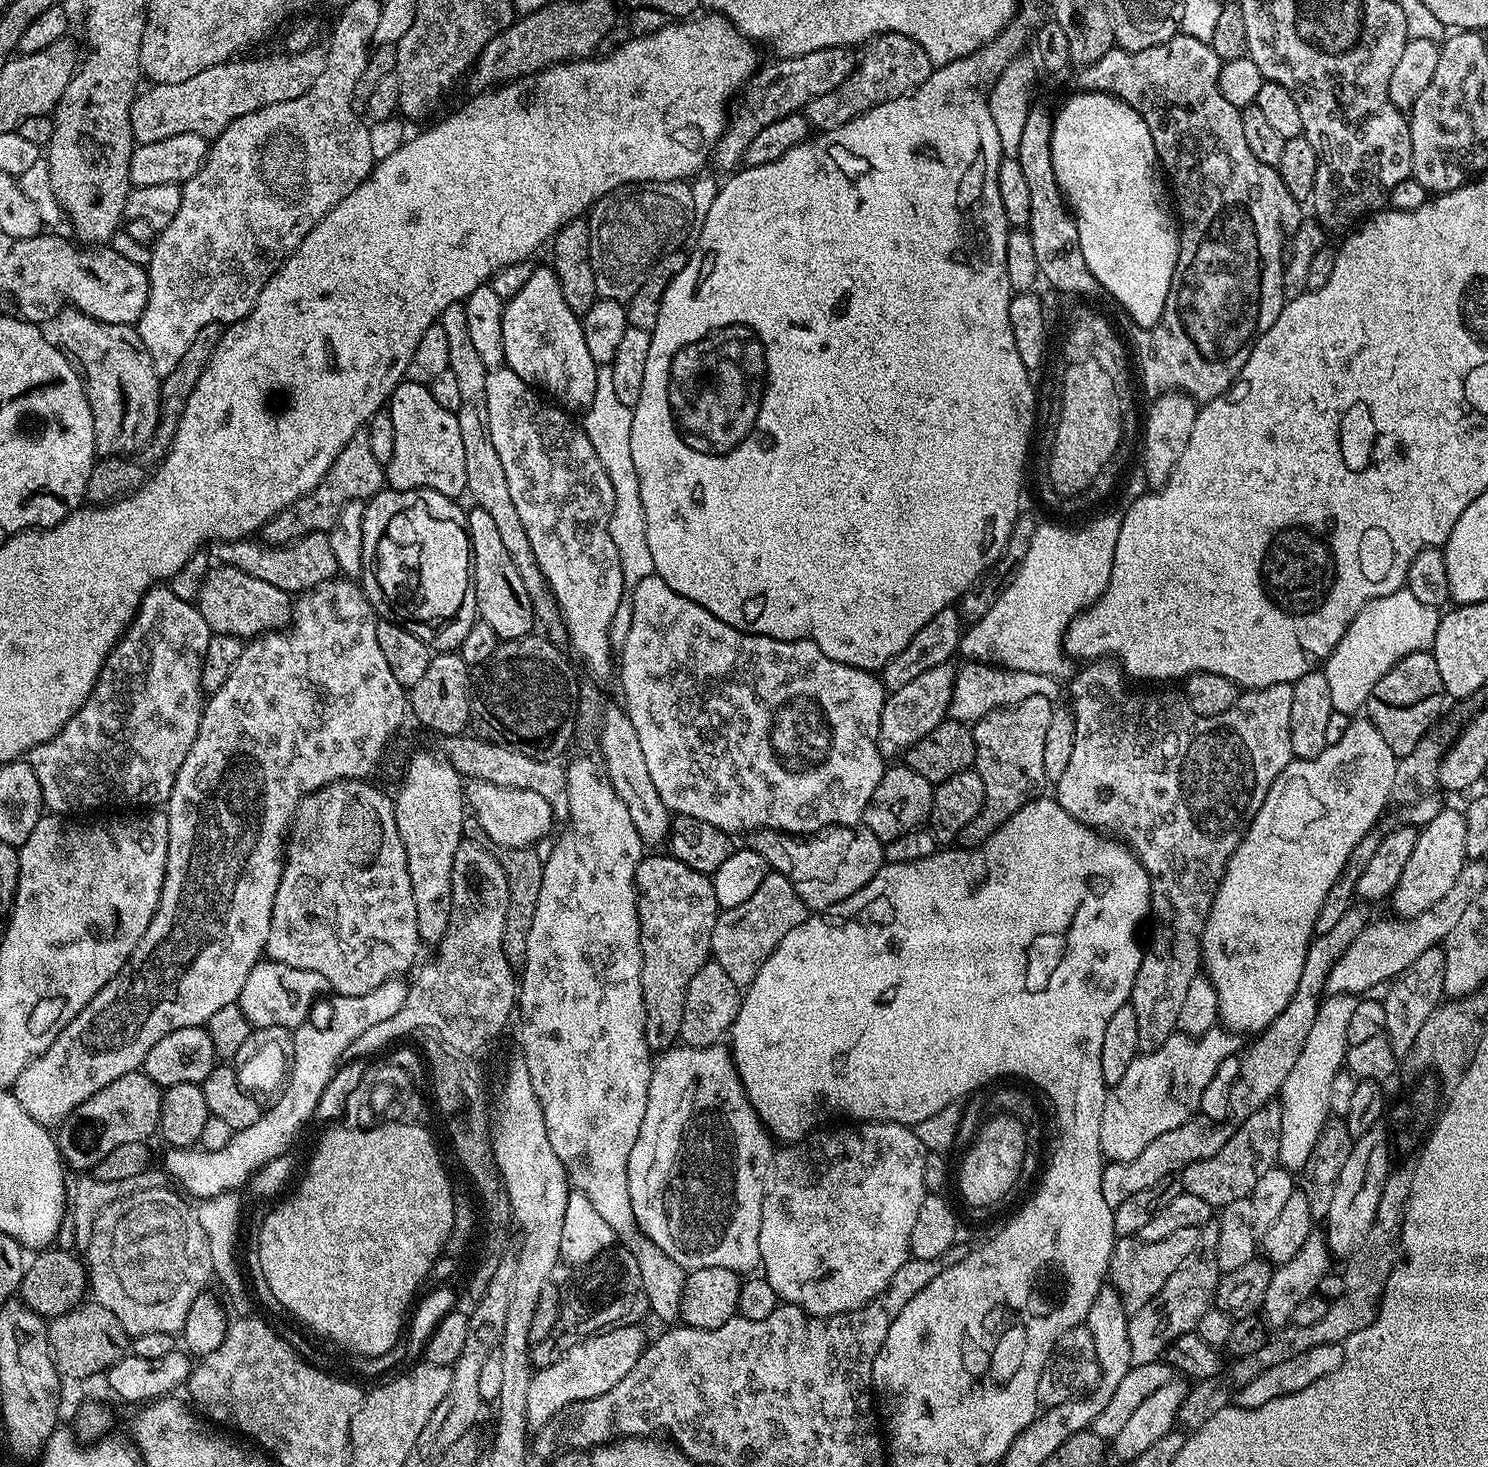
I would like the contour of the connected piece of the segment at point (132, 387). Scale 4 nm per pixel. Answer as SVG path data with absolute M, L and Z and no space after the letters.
M71 306L60 309L55 317L56 336L65 356L76 365L84 383L84 393L90 402L90 414L94 414L94 442L100 458L128 458L136 451L147 449L152 441L156 423L160 420L160 382L162 377L154 370L150 354L144 348L140 335L131 324L111 324L92 318L82 310Z

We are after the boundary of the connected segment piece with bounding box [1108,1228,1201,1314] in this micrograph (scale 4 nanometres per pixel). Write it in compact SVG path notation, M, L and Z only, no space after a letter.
M1198 1228L1178 1230L1162 1242L1146 1242L1134 1236L1119 1237L1108 1263L1108 1276L1112 1287L1118 1290L1122 1298L1124 1309L1130 1314L1142 1310L1142 1306L1146 1306L1146 1302L1150 1302L1150 1298L1154 1298L1154 1294L1166 1286L1166 1278L1187 1264L1200 1249Z

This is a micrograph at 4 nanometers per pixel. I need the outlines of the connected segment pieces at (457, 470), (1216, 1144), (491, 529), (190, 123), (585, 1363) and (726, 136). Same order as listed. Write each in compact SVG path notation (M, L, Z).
M405 379L393 390L386 410L390 414L390 422L394 422L394 458L390 458L390 462L386 465L387 483L398 490L429 488L438 490L438 494L446 494L453 498L460 498L460 495L463 497L468 487L466 454L462 450L462 430L458 430L456 414L446 410L434 399L428 385L410 379Z
M1353 906L1346 910L1345 916L1331 930L1313 935L1312 943L1308 946L1306 962L1302 966L1302 978L1298 982L1298 990L1294 990L1294 998L1290 998L1286 1010L1282 1014L1278 1014L1278 1018L1271 1026L1265 1028L1262 1034L1253 1039L1256 1041L1252 1044L1252 1057L1240 1068L1240 1084L1236 1084L1232 1088L1232 1117L1225 1124L1215 1124L1212 1120L1193 1118L1174 1130L1166 1130L1166 1134L1158 1134L1158 1138L1154 1138L1154 1142L1150 1142L1150 1146L1146 1146L1146 1150L1142 1150L1142 1154L1138 1154L1138 1158L1113 1160L1105 1163L1102 1174L1102 1196L1106 1198L1106 1202L1112 1209L1117 1208L1122 1202L1126 1202L1126 1198L1130 1198L1130 1194L1138 1194L1138 1190L1146 1190L1146 1186L1154 1186L1154 1182L1158 1182L1162 1178L1183 1172L1186 1166L1190 1166L1190 1162L1202 1162L1202 1158L1211 1158L1212 1155L1218 1154L1218 1150L1222 1150L1222 1146L1226 1146L1226 1142L1230 1142L1230 1138L1236 1133L1236 1128L1242 1126L1242 1122L1246 1122L1246 1118L1250 1118L1250 1114L1254 1114L1254 1110L1273 1103L1279 1097L1282 1082L1286 1082L1286 1078L1290 1075L1290 1069L1294 1067L1294 1062L1298 1062L1298 1054L1302 1054L1302 1046L1306 1046L1306 1038L1318 1018L1318 1010L1325 999L1328 975L1334 962L1338 962L1338 958L1342 958L1344 951L1352 945L1354 938L1358 938L1358 934L1362 934L1362 930L1369 922L1370 915L1368 916L1367 910Z
M469 507L467 513L468 537L472 543L472 585L479 619L485 620L492 627L500 642L529 635L534 628L530 594L526 594L526 586L514 561L510 559L506 545L502 543L495 523L490 519L490 514L486 514L486 510L481 508Z
M313 46L304 49L303 52L288 52L284 56L264 56L261 60L240 60L244 58L233 58L226 64L218 66L210 66L206 70L202 70L202 74L194 74L194 78L186 78L186 82L178 82L177 84L158 84L149 87L149 92L141 91L130 110L130 126L132 127L132 138L136 144L149 144L150 142L158 142L170 138L174 134L186 134L193 132L205 138L215 138L219 136L222 130L226 130L226 126L230 122L234 122L238 118L242 118L246 114L254 114L258 110L262 110L266 106L274 106L278 102L290 102L294 98L302 98L302 94L306 94L314 86L314 82L318 82L318 77L322 75L322 70L326 70L327 51L323 47Z
M621 1324L575 1344L558 1362L533 1371L530 1382L530 1398L528 1399L528 1422L533 1429L539 1430L544 1424L562 1410L562 1406L570 1406L575 1400L598 1398L598 1394L606 1394L613 1386L618 1386L630 1370L634 1370L634 1362L644 1352L646 1339L640 1326Z
M851 47L823 48L810 54L791 56L785 60L777 59L769 68L761 67L756 75L744 85L734 106L728 110L728 124L712 150L711 163L720 168L736 170L741 167L746 146L766 126L778 122L778 118L786 118L786 114L794 114L805 108L814 98L822 94L830 94L855 70L858 56Z

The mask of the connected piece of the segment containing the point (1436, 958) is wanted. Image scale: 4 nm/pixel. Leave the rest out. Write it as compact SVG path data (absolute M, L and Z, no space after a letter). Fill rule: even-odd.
M1437 946L1426 950L1401 976L1391 981L1387 989L1388 997L1383 997L1386 1010L1386 1026L1384 1031L1388 1037L1392 1049L1398 1058L1407 1058L1414 1046L1414 1038L1418 1038L1418 1030L1425 1024L1426 1018L1430 1017L1442 1001L1444 995L1444 979L1446 978L1446 958L1443 947Z

